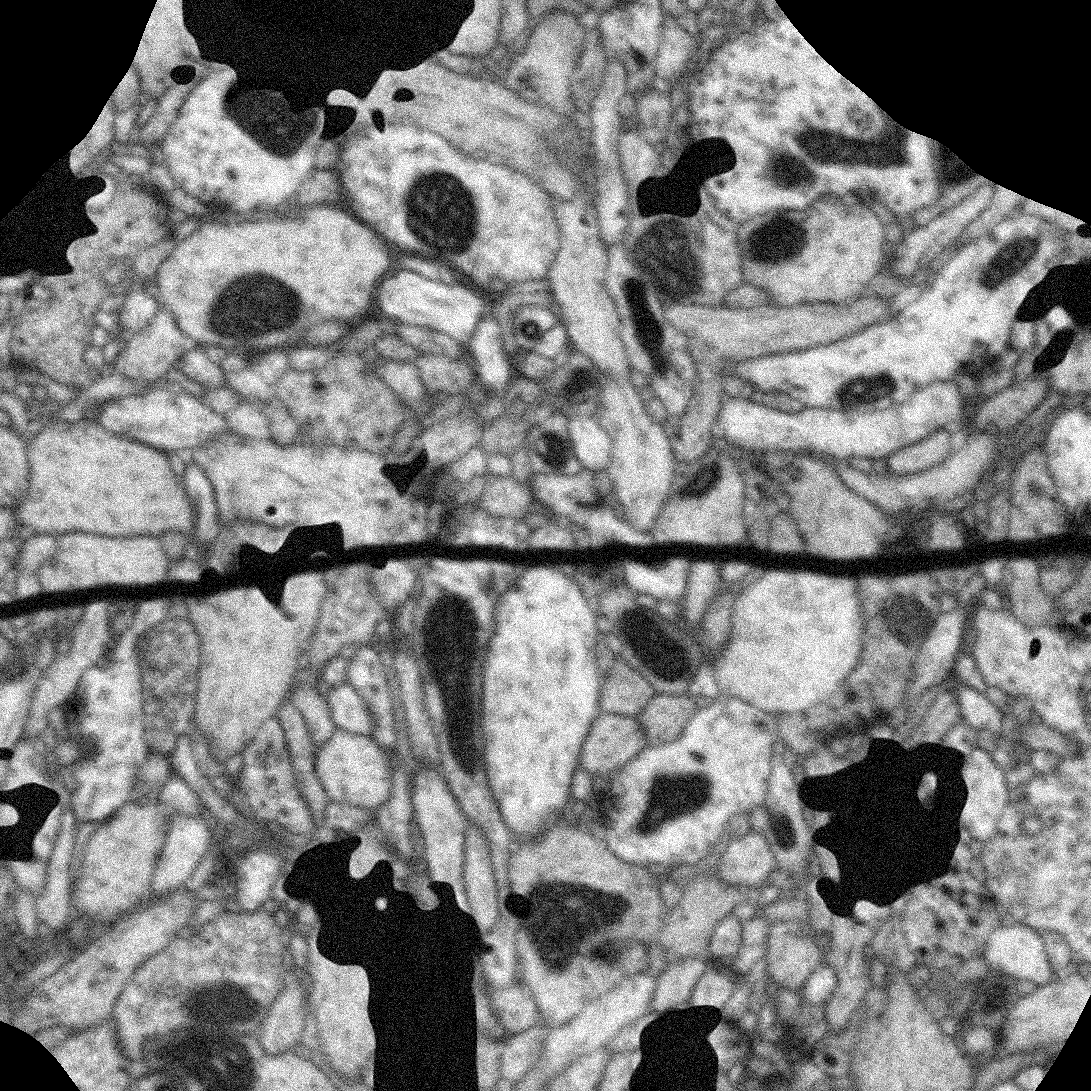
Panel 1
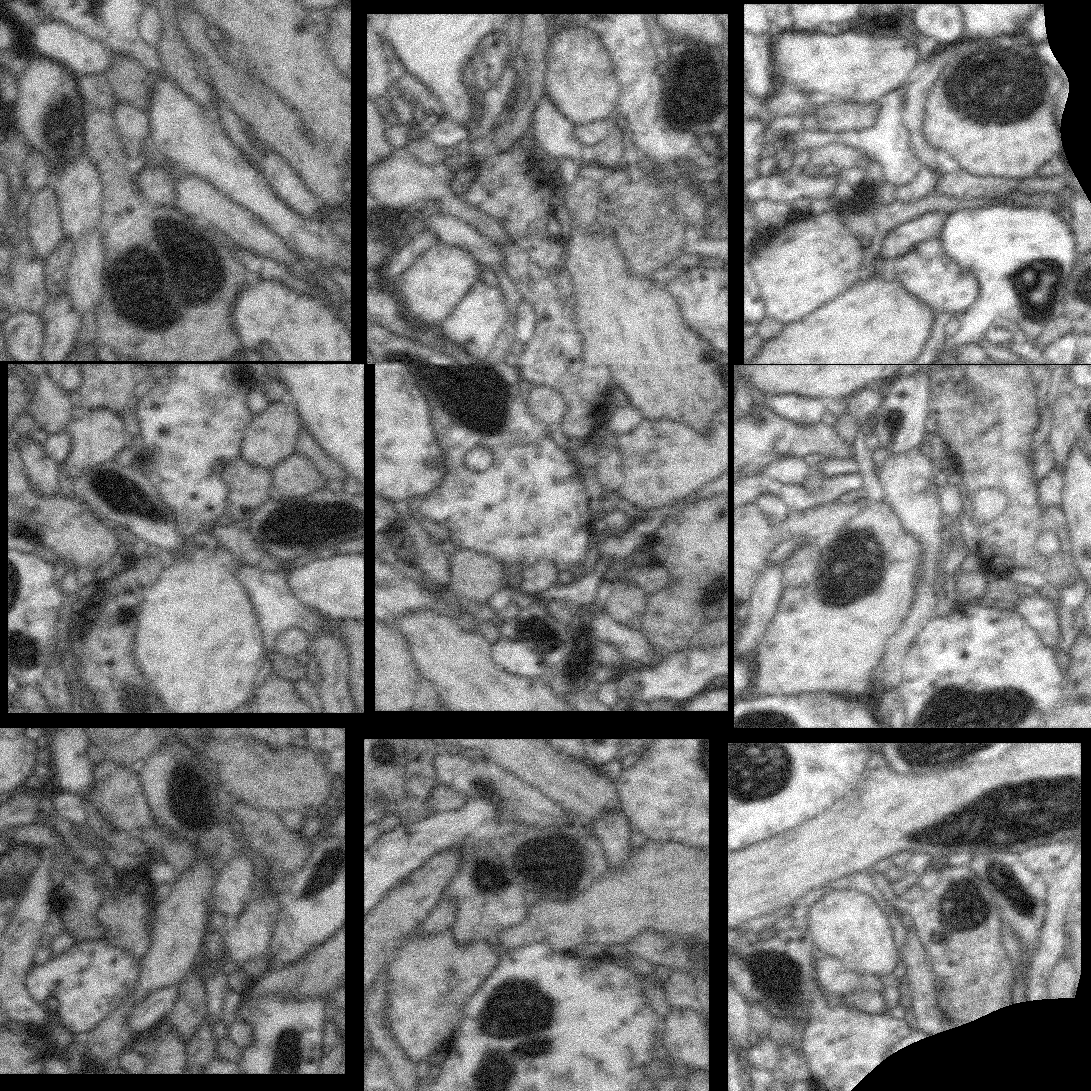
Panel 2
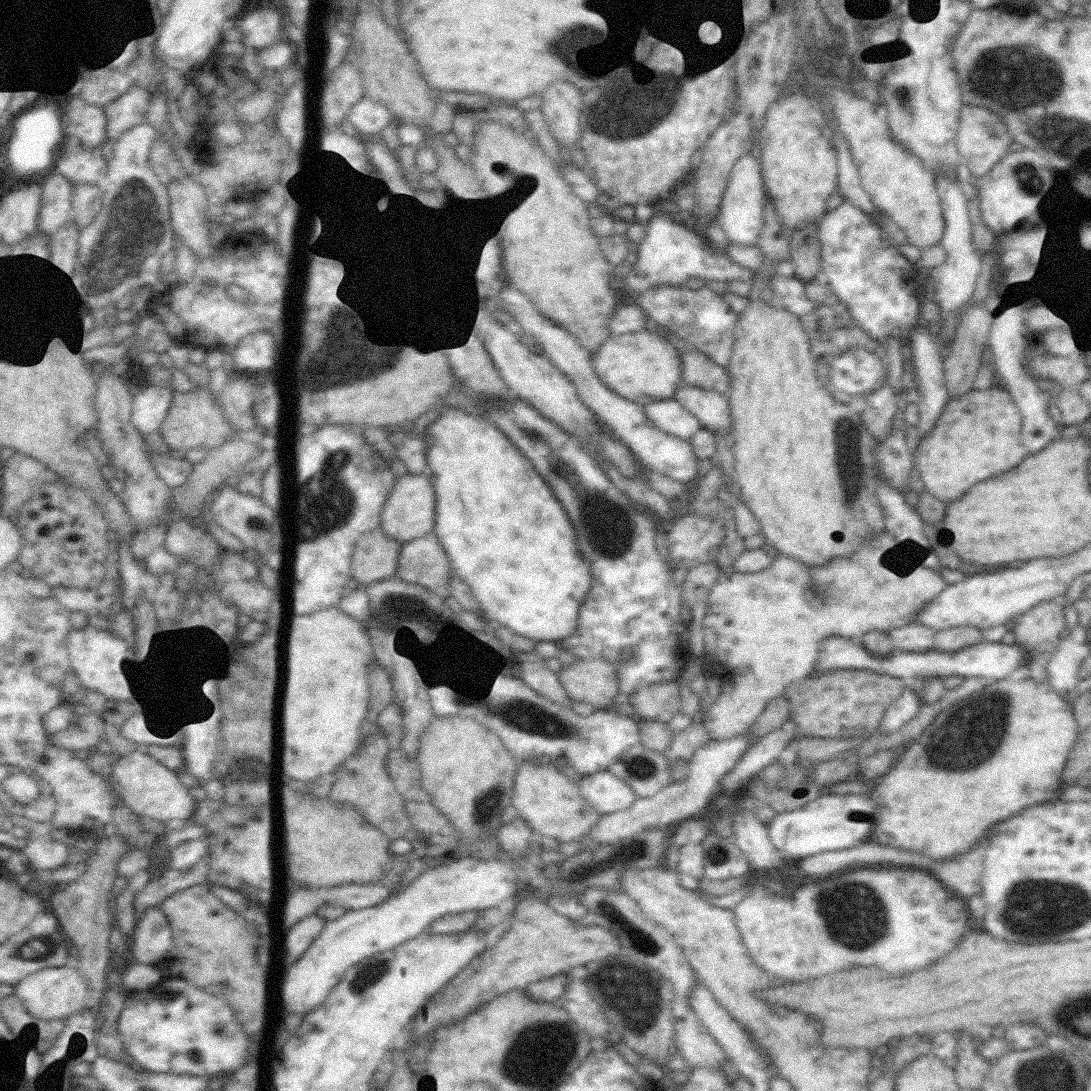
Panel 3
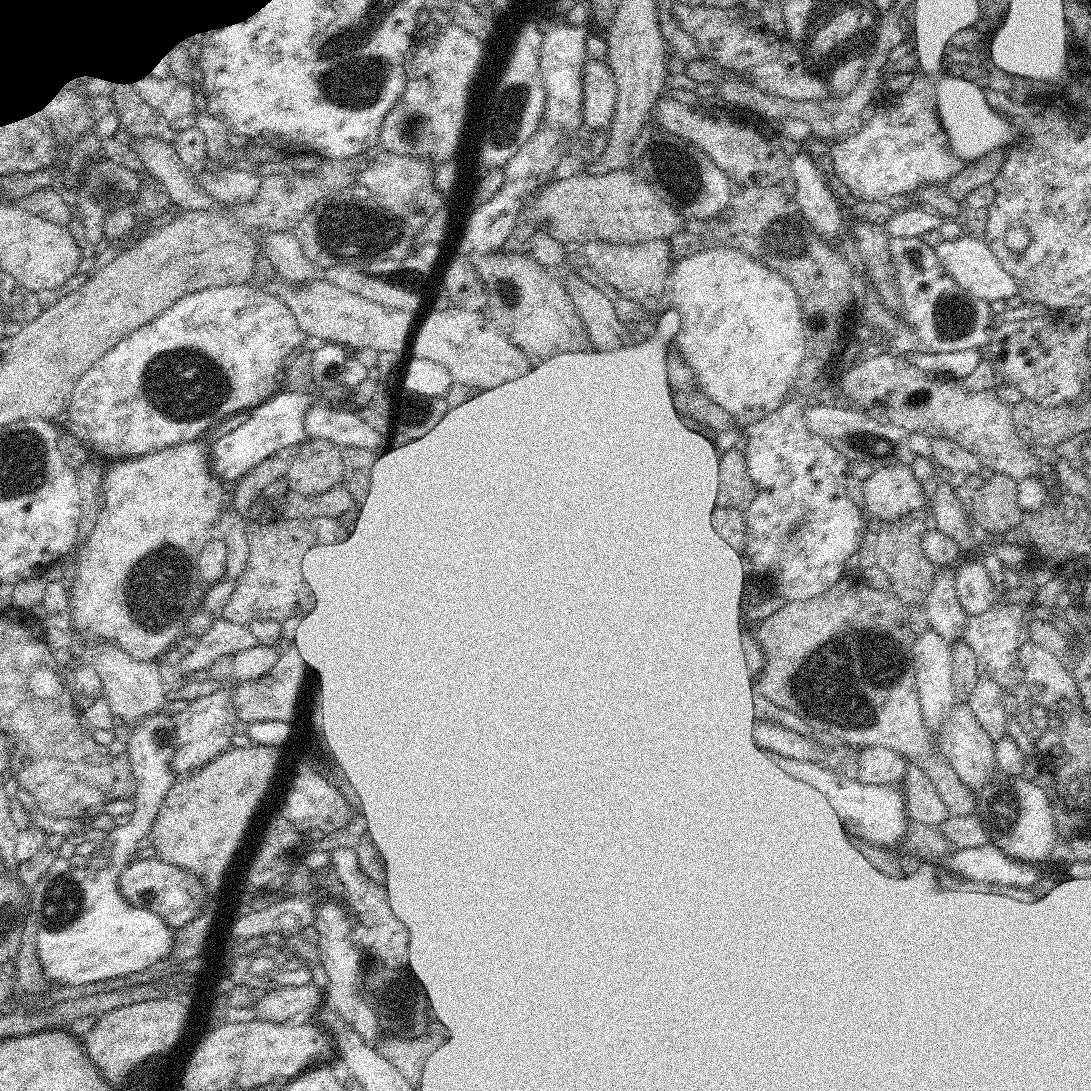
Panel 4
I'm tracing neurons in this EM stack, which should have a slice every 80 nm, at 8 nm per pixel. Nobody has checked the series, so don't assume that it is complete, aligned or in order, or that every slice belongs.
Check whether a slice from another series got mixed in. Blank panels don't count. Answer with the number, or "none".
none

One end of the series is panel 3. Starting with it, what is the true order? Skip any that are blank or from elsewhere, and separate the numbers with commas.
3, 1, 4, 2

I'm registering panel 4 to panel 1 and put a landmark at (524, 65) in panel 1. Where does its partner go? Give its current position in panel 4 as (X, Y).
(106, 235)

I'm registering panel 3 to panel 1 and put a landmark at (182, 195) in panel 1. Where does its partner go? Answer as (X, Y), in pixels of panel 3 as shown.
(1082, 799)

